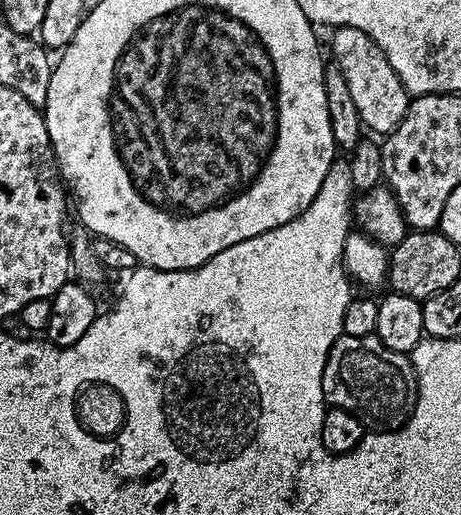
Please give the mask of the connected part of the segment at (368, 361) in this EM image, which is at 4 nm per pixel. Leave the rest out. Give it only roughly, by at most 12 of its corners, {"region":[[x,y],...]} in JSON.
{"region":[[341,334],[322,369],[327,407],[397,428],[418,398],[413,361]]}

